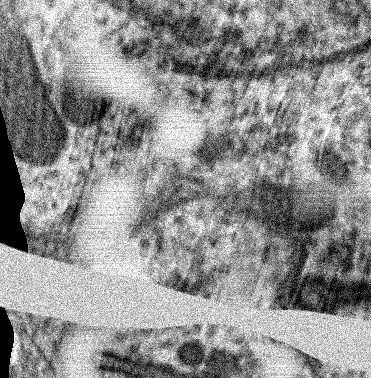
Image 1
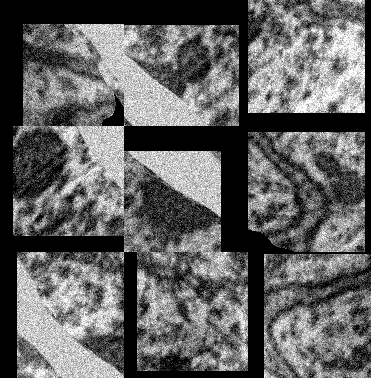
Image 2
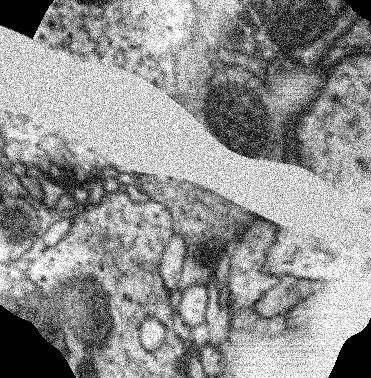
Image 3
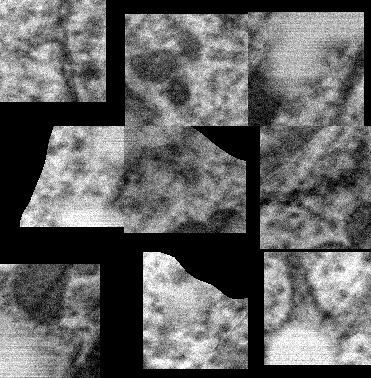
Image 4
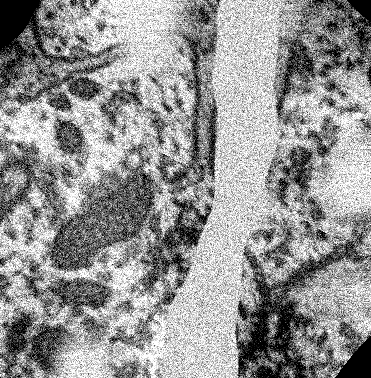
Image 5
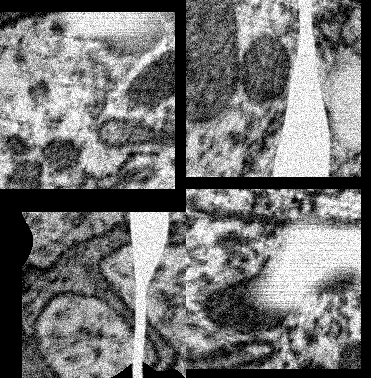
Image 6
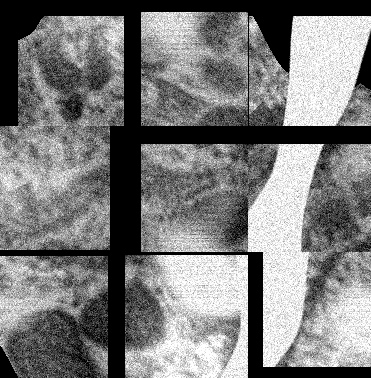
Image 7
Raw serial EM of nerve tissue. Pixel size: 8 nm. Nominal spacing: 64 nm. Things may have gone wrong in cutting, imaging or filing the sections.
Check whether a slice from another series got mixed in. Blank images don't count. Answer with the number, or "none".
3

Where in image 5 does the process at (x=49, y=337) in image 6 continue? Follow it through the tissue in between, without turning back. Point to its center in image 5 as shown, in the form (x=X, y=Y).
(x=88, y=5)

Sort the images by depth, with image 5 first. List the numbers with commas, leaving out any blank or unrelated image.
5, 1, 2, 4, 7, 6

